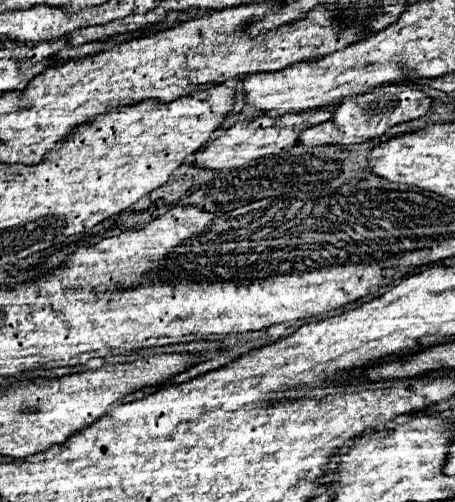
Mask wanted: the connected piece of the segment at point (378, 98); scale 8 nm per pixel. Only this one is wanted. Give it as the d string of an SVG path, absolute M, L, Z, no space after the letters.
M392 84L392 86L380 86L372 92L350 96L342 100L342 106L334 110L334 116L318 124L314 128L306 128L300 134L300 144L304 146L318 146L318 144L360 144L372 138L378 138L386 132L388 126L410 122L420 116L424 116L432 106L432 98L422 94L412 84Z

